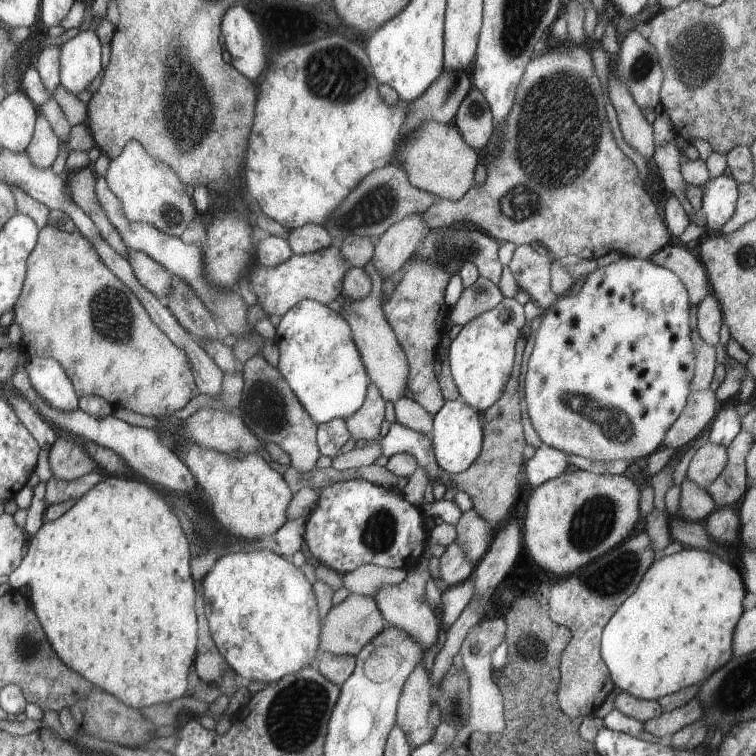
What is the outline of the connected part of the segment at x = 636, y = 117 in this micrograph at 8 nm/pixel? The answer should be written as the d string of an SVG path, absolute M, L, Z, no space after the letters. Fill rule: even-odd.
M611 66L609 69L608 96L617 112L623 137L637 153L650 159L657 147L655 132L652 132L653 124L648 124L627 84L612 72Z

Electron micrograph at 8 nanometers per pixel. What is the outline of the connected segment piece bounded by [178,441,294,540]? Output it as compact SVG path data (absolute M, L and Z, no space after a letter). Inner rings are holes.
M188 441L185 445L179 446L178 456L189 466L199 490L202 490L204 495L208 495L216 520L219 520L219 523L228 531L230 538L242 537L257 540L262 536L274 534L288 522L286 511L294 492L283 475L272 469L270 464L258 453L238 456L231 453L221 453L197 445L197 442Z

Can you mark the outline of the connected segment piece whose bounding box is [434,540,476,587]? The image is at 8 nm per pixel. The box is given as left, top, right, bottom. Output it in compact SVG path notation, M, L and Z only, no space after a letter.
M458 540L451 542L439 558L440 572L435 576L447 582L451 587L465 582L474 573L473 562L465 555L463 546Z

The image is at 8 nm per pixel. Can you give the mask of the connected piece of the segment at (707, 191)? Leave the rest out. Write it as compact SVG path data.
M720 176L708 179L703 185L702 208L706 214L706 224L710 230L717 232L731 220L738 206L739 183L733 176Z

